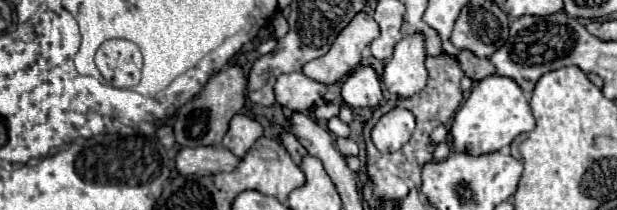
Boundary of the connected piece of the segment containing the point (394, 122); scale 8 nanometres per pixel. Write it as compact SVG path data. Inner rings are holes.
M394 107L384 113L372 129L372 143L382 153L400 151L414 131L414 115L404 107Z

